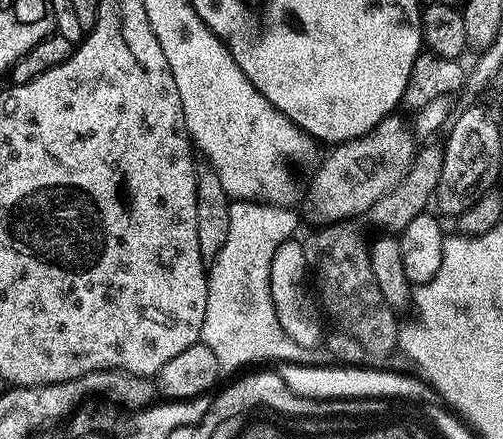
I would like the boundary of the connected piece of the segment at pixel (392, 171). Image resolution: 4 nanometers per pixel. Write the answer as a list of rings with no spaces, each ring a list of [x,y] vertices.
[[[396,112],[389,114],[369,134],[355,142],[337,145],[333,149],[336,151],[317,168],[316,180],[312,184],[312,202],[324,220],[336,224],[341,220],[348,220],[344,218],[350,218],[354,214],[364,214],[368,209],[371,211],[378,204],[378,200],[387,198],[410,172],[418,153],[418,145],[412,139],[412,130],[408,127],[407,120],[398,115]]]

